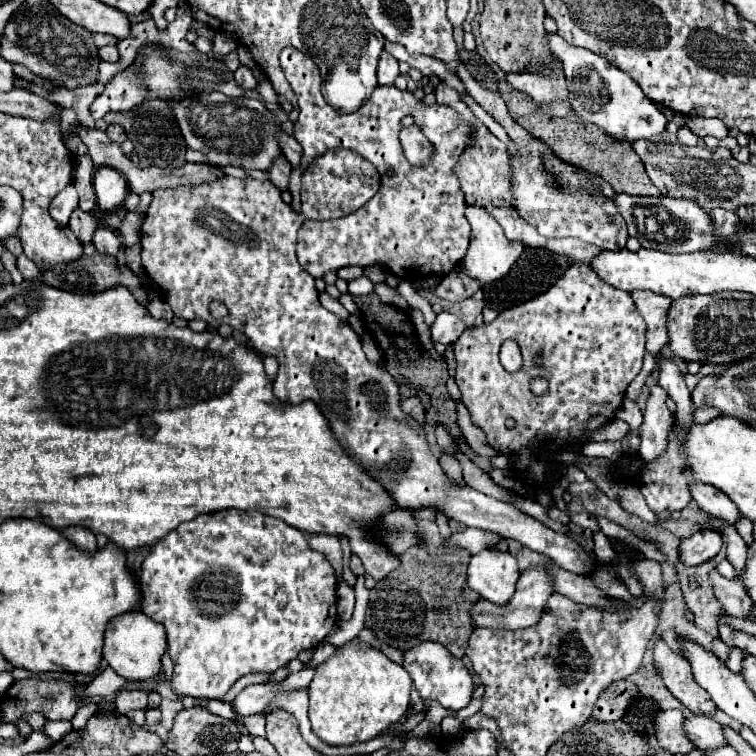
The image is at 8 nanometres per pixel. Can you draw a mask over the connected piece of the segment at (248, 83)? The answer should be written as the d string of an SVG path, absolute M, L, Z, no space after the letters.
M241 64L241 66L235 70L235 80L237 80L241 86L245 86L245 88L255 88L255 84L257 84L251 68L245 66L245 64Z

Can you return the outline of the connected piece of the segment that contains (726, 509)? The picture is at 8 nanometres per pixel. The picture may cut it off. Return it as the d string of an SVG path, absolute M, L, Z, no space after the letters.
M689 480L689 484L691 484L689 492L701 510L729 524L735 524L741 518L737 506L719 488L711 488L709 484L697 484L697 480Z

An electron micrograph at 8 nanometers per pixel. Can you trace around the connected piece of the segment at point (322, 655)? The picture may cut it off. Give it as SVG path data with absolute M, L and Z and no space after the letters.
M327 642L321 643L315 650L313 658L307 662L306 666L318 667L321 663L327 661L335 652L338 647L332 646Z

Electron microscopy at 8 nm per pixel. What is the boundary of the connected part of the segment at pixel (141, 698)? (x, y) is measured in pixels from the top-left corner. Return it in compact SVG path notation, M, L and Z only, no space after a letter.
M119 690L115 698L115 710L119 714L127 714L133 710L147 708L147 692L143 690Z

